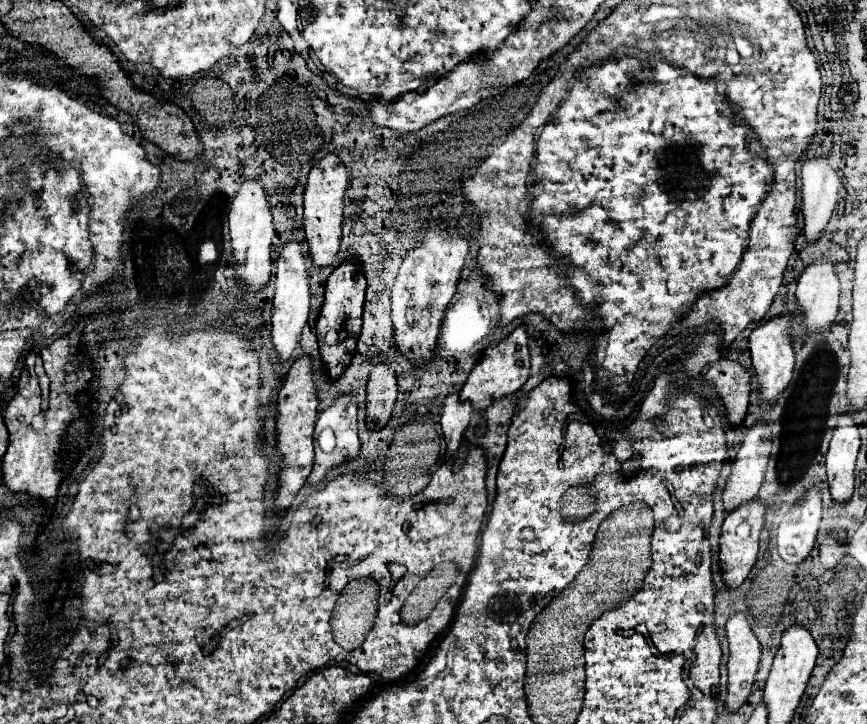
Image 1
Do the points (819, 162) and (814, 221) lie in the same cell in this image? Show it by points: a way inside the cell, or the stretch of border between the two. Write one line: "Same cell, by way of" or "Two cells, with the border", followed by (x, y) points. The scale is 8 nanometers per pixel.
Same cell, by way of (819, 192)

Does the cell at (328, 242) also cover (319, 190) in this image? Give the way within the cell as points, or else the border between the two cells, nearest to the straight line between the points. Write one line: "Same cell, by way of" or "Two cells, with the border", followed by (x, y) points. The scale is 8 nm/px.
Same cell, by way of (325, 223)

